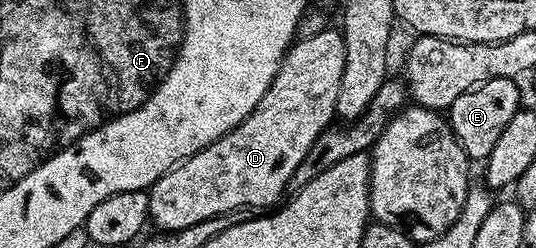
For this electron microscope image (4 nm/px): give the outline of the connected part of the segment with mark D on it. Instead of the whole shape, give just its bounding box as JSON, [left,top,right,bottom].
[147,26,345,232]

